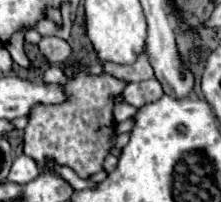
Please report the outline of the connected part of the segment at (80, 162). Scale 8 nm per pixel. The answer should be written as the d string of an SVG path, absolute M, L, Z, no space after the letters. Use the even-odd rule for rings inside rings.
M68 67L72 81L64 85L68 101L62 105L36 105L30 111L30 123L24 129L24 153L36 159L44 169L46 159L72 167L80 177L102 171L102 161L108 155L108 149L114 145L114 121L112 121L112 103L122 99L124 81L110 77L108 73L92 77L82 67Z

